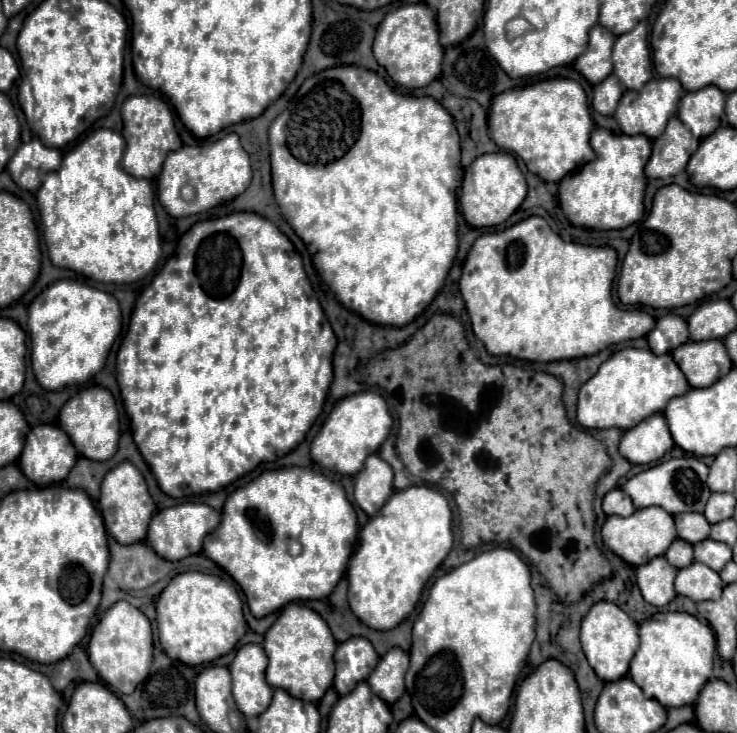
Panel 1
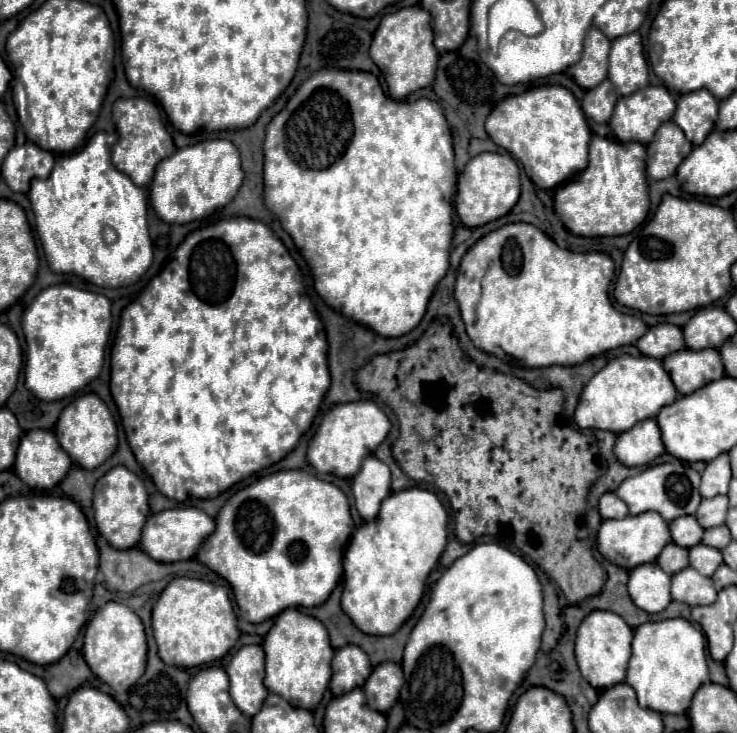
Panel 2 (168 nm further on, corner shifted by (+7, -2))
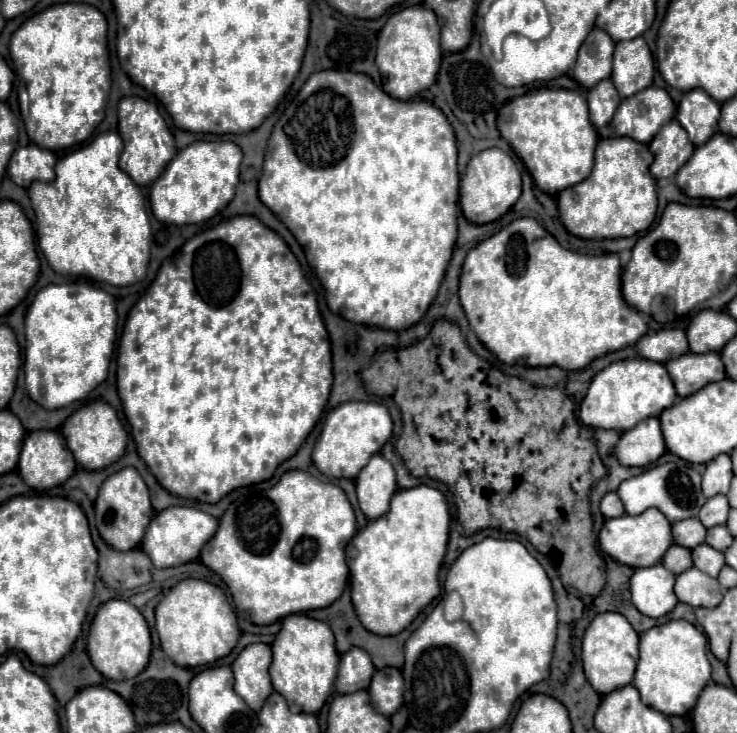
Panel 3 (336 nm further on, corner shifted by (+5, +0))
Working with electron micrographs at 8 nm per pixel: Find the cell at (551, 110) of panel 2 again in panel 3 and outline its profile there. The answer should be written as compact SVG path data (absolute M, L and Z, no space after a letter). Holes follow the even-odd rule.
M545 87L516 97L498 113L498 129L524 161L536 185L548 195L580 183L592 171L598 135L588 119L586 99L576 91Z

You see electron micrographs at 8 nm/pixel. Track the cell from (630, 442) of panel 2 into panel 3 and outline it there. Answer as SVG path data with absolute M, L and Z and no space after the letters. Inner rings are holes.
M644 419L638 427L624 431L616 443L614 455L626 467L646 467L664 455L666 445L658 419Z

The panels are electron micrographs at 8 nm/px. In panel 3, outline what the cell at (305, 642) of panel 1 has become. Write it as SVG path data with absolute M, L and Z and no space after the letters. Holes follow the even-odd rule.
M288 615L282 621L282 629L272 643L274 661L270 665L272 687L288 701L292 711L298 713L318 713L332 693L332 685L338 671L338 653L334 647L332 629L306 615Z

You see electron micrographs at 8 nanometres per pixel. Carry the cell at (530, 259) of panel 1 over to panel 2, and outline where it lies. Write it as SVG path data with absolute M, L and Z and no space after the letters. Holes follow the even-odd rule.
M508 223L480 241L462 257L454 297L472 343L490 355L514 357L526 367L576 365L608 349L636 343L646 333L640 317L620 313L608 299L614 261L606 253L574 253L558 247L546 233L530 223Z

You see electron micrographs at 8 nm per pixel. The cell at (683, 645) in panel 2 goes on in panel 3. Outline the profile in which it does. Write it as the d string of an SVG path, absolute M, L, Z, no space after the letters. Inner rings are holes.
M668 621L640 635L640 659L634 685L642 695L642 703L662 711L664 715L686 715L698 701L700 691L710 683L712 667L706 657L706 635L688 621Z

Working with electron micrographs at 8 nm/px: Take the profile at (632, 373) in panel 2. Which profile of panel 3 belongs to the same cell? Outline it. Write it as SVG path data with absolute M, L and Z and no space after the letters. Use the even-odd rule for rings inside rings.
M642 357L626 359L610 363L594 377L580 405L580 419L588 427L628 431L642 419L658 417L666 407L672 407L674 401L676 401L676 391L662 363L654 363Z

